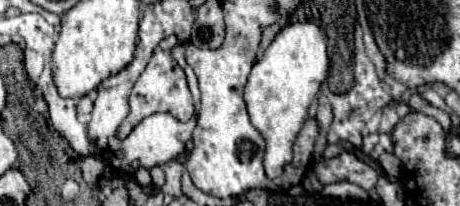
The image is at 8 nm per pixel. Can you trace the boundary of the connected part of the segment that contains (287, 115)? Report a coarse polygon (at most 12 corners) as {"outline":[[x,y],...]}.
{"outline":[[314,20],[284,26],[244,88],[278,178],[326,80]]}

